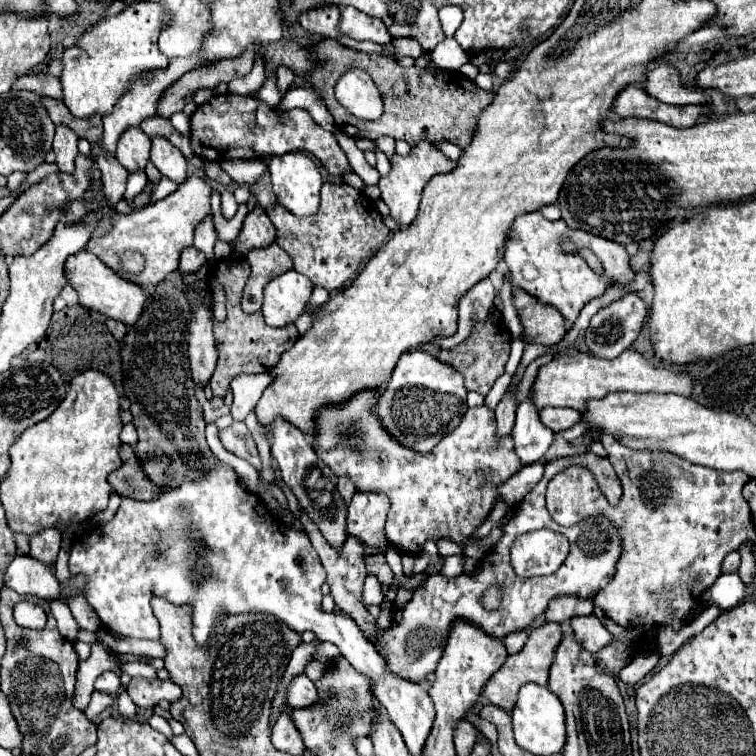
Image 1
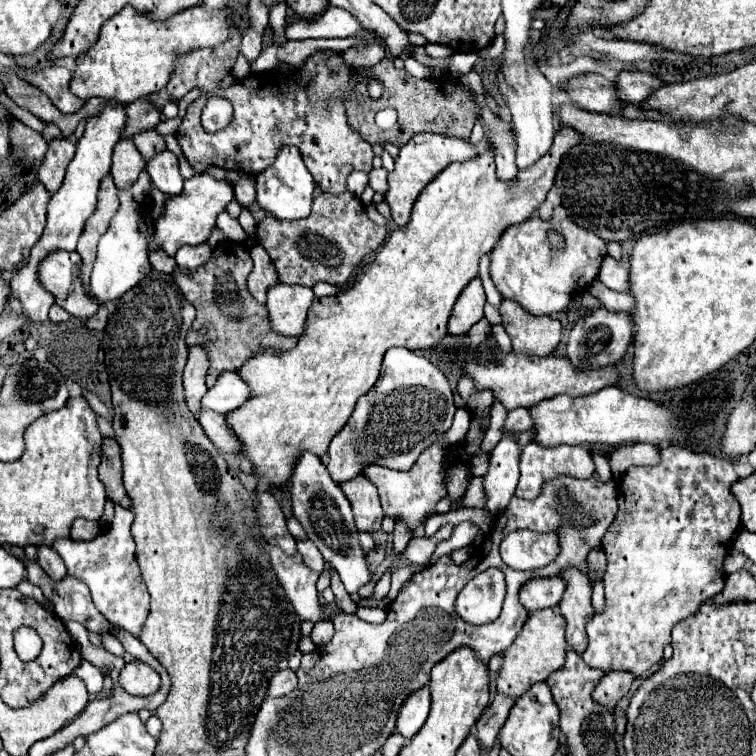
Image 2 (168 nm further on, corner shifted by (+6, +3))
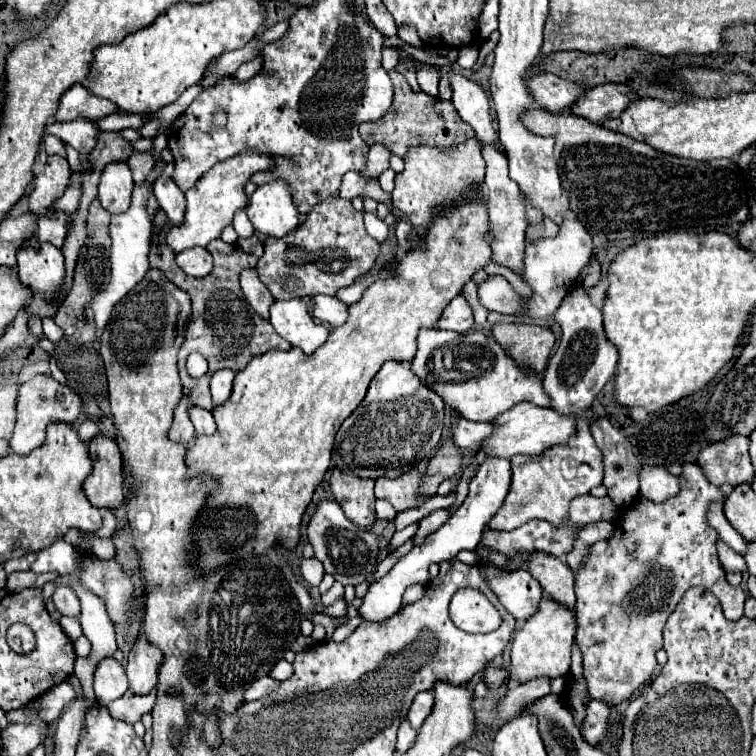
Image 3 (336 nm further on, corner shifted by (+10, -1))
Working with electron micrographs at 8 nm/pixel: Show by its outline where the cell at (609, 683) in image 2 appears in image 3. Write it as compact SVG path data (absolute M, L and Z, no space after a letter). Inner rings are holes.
M590 700L590 702L588 702L584 728L580 728L580 732L582 732L582 736L584 736L590 744L598 744L598 742L602 742L602 740L606 738L610 710L612 710L612 706L606 704L604 700Z

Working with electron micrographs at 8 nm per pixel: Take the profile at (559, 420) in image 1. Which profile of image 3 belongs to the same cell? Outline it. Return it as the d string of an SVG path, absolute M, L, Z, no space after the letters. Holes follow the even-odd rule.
M452 420L452 428L454 428L454 440L460 448L478 452L482 448L482 444L494 432L494 422L476 424L476 422L470 422L470 420L458 420L458 422Z

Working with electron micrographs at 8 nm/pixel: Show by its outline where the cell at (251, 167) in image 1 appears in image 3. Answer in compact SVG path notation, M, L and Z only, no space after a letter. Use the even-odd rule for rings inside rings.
M240 208L236 214L234 214L234 222L232 222L234 230L238 232L240 238L248 238L254 234L254 228L252 228L252 222L248 220L246 216L246 208Z

